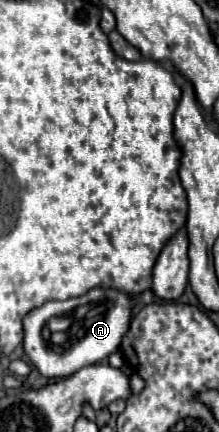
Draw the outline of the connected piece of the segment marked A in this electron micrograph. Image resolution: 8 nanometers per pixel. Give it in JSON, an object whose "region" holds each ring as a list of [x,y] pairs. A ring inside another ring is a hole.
{"region":[[[95,287],[81,297],[65,301],[47,301],[41,307],[31,309],[23,317],[23,351],[31,365],[49,379],[67,379],[87,365],[95,365],[117,353],[125,333],[129,331],[133,313],[133,297],[119,289]],[[65,317],[61,331],[49,325],[49,319]],[[53,341],[53,343],[51,343]]]}

